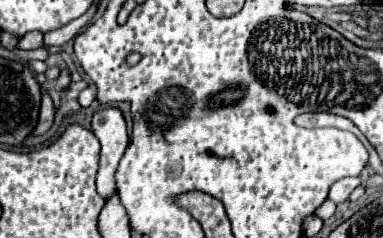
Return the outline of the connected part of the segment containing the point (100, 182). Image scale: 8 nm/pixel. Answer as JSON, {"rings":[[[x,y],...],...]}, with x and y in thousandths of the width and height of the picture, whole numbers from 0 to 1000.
{"rings":[[[279,450],[243,483],[238,550],[264,601],[264,702],[253,727],[253,811],[285,836],[300,811],[300,710],[337,601],[332,525],[316,458]]]}

